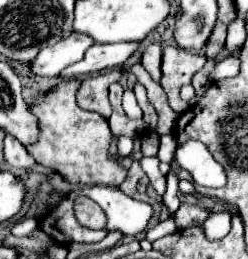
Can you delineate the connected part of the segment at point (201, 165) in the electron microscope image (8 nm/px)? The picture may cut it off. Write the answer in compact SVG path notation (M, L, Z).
M187 141L175 151L175 159L181 169L189 171L193 181L201 187L223 187L225 169L219 165L207 147L199 141Z

